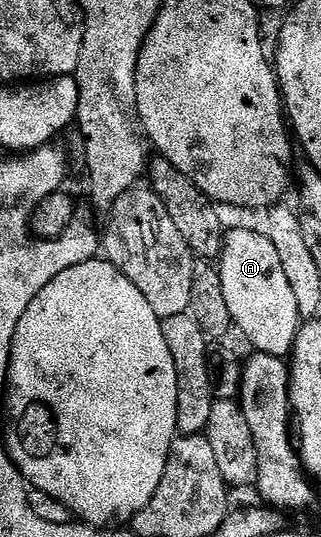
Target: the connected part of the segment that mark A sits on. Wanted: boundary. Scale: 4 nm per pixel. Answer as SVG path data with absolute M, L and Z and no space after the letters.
M238 225L225 235L225 247L221 250L219 269L224 299L233 317L233 326L245 333L252 349L259 354L288 359L293 352L297 332L303 325L299 308L295 304L295 292L283 272L271 240L260 229Z

